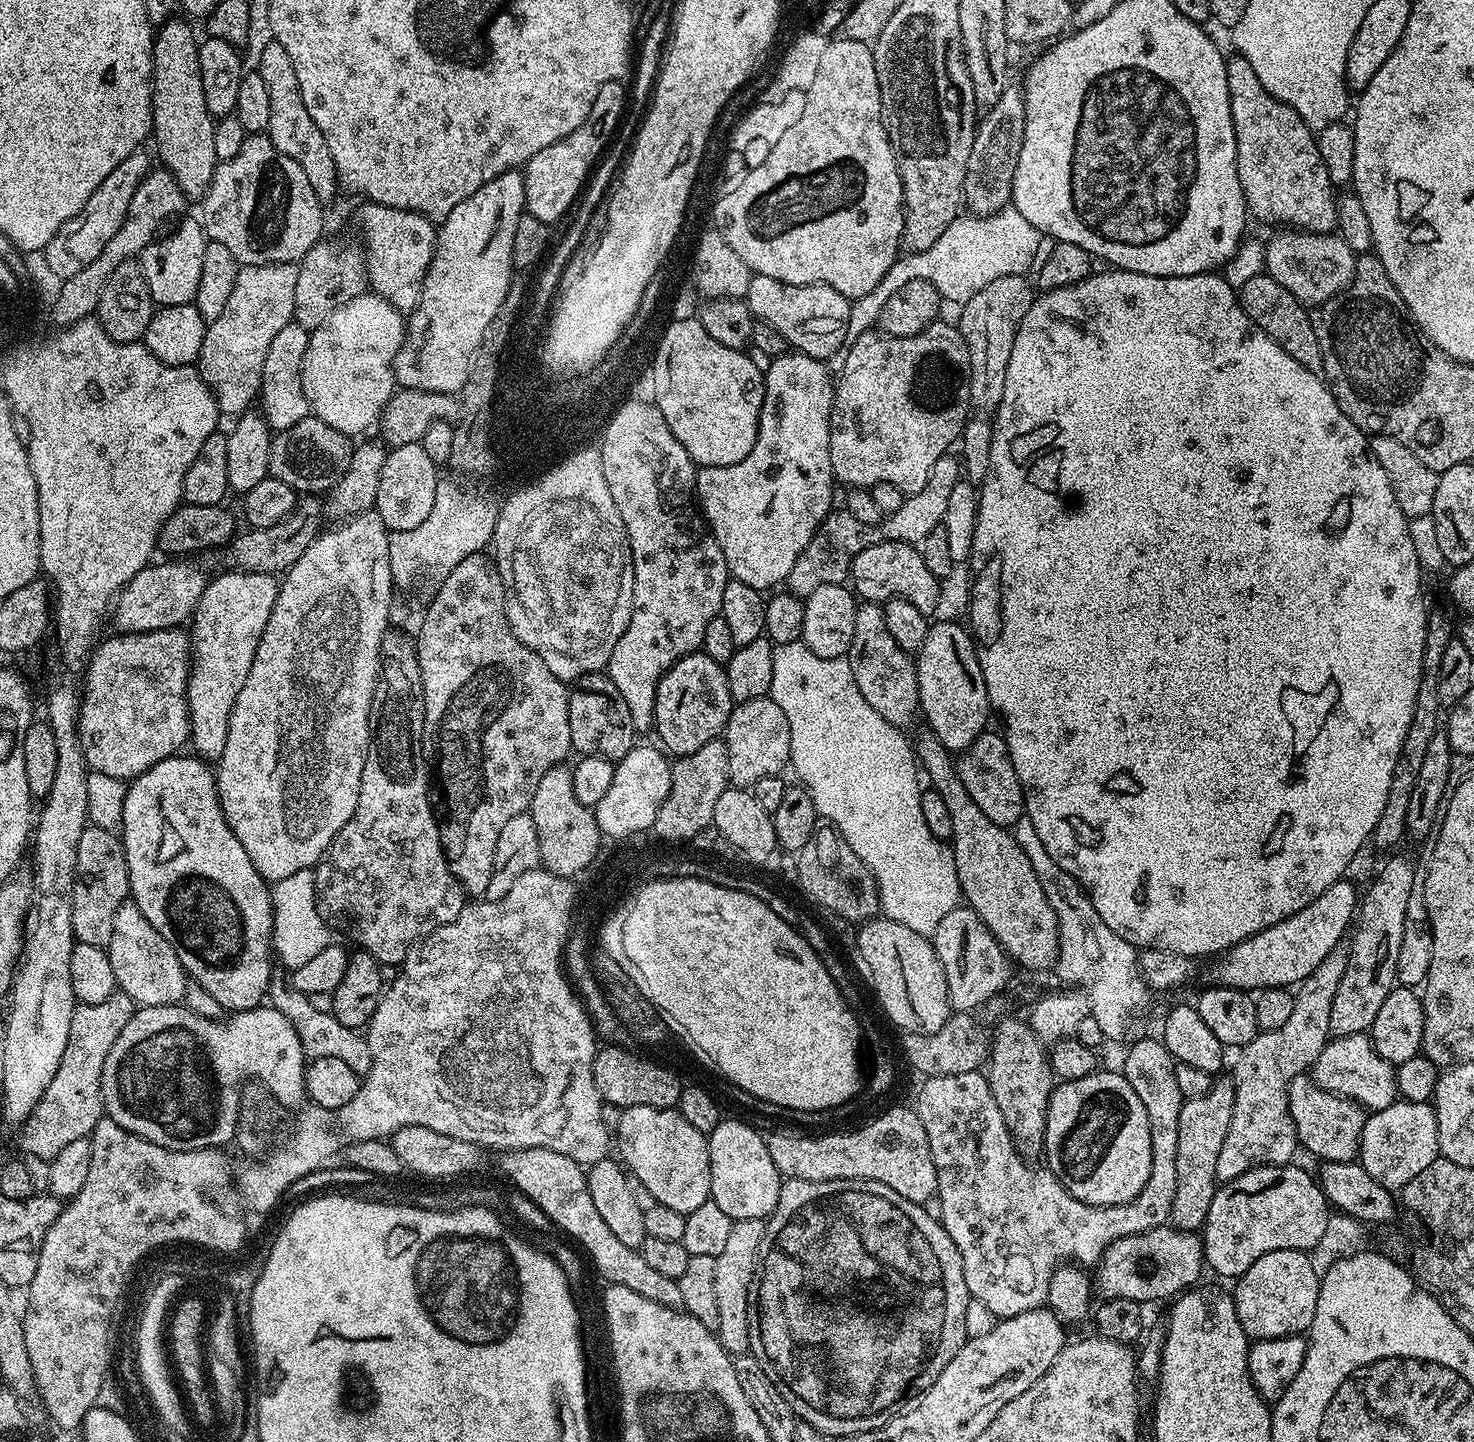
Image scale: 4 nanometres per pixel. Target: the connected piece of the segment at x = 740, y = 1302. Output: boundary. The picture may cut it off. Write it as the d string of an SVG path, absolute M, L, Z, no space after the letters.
M758 1218L734 1220L730 1226L730 1235L728 1235L722 1254L715 1256L714 1298L718 1301L718 1326L714 1331L721 1346L733 1358L745 1355L750 1348L748 1301L758 1271L760 1243L764 1237L764 1226L765 1221Z

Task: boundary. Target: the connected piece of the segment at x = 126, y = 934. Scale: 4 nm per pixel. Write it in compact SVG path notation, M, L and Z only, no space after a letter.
M131 900L119 906L114 929L106 949L117 987L141 1007L181 1003L185 999L188 975L168 939L154 930Z

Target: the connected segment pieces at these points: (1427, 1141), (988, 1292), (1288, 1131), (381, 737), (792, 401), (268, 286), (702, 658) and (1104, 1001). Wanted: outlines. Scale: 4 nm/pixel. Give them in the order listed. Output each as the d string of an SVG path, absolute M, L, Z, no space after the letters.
M1397 1099L1390 1106L1372 1112L1364 1121L1358 1163L1382 1186L1389 1190L1402 1190L1426 1166L1440 1156L1438 1146L1438 1118L1431 1103Z
M1163 1039L1136 1040L1129 1046L1122 1075L1130 1086L1134 1086L1134 1094L1138 1094L1142 1106L1146 1106L1152 1165L1150 1178L1146 1186L1142 1186L1138 1198L1128 1204L1105 1208L1083 1204L1071 1196L1047 1167L1032 1169L1028 1165L1031 1163L1020 1155L1010 1138L1010 1130L1006 1130L1006 1122L1002 1122L1002 1110L998 1110L998 1102L994 1102L994 1094L983 1071L929 1076L923 1081L914 1111L926 1129L930 1158L934 1158L936 1195L940 1198L939 1219L954 1246L958 1246L958 1254L962 1254L968 1294L975 1303L977 1300L985 1304L996 1318L1026 1314L1047 1301L1048 1283L1061 1264L1071 1261L1077 1266L1099 1265L1104 1259L1104 1251L1118 1238L1142 1234L1171 1221L1174 1194L1178 1191L1178 1114L1182 1114L1186 1099L1182 1090L1178 1090L1176 1066Z
M1341 944L1326 954L1313 974L1297 985L1294 994L1294 1011L1290 1014L1286 1026L1281 1026L1279 1030L1260 1032L1245 1048L1239 1049L1237 1056L1240 1057L1236 1060L1236 1069L1230 1073L1234 1086L1234 1106L1230 1118L1230 1130L1226 1130L1226 1142L1222 1142L1222 1151L1218 1153L1217 1181L1233 1180L1252 1168L1262 1168L1266 1164L1287 1164L1295 1157L1292 1155L1298 1152L1296 1127L1288 1113L1288 1087L1294 1077L1311 1069L1318 1054L1322 1054L1325 1044L1330 1039L1330 1009L1334 1004L1338 986L1342 982L1342 975L1346 972L1347 961L1347 945Z
M389 630L384 634L384 641L380 647L380 680L377 683L376 695L372 697L372 747L368 750L368 757L362 770L362 782L358 794L358 806L346 822L346 826L336 835L336 841L324 854L323 860L316 865L316 905L322 914L322 918L333 929L344 928L344 932L363 951L382 963L403 965L406 954L420 943L424 937L429 936L435 928L446 926L458 918L458 914L466 907L466 893L464 888L457 882L450 866L444 857L444 851L440 845L440 826L437 813L432 813L432 800L428 797L428 780L430 784L430 764L424 758L424 691L422 690L422 670L418 666L418 654L411 635L403 636L400 632Z
M795 350L789 351L783 356L775 357L769 364L772 365L766 368L764 372L764 401L760 411L760 432L756 436L750 454L746 454L746 458L742 458L742 462L734 462L730 466L701 467L696 473L696 491L694 493L695 499L698 501L699 511L708 525L708 531L716 539L722 554L726 558L729 577L738 582L746 582L746 586L754 586L761 590L772 587L772 589L775 589L787 581L790 570L794 570L794 562L798 558L798 554L802 554L802 550L806 550L806 546L816 537L820 525L824 523L824 519L834 508L834 504L832 504L834 477L830 466L830 430L828 429L830 414L832 413L832 393L834 391L833 373L828 373L827 367L829 365L825 361L815 360L813 356L806 356L804 353Z
M245 264L240 269L238 278L234 282L234 290L230 293L230 302L226 302L226 310L218 318L214 318L204 329L204 341L198 361L200 377L206 382L206 386L216 398L216 406L225 417L235 418L249 411L257 403L260 394L260 383L262 382L262 366L266 362L266 353L270 351L270 342L274 342L278 330L282 326L293 323L294 320L294 286L298 286L298 267L296 264Z
M702 650L691 652L667 668L658 682L652 711L654 732L660 735L659 743L673 757L694 754L694 750L706 746L706 742L717 739L725 731L733 707L724 665L714 662Z
M1027 814L1014 825L1014 835L1018 846L1026 850L1026 858L1030 858L1030 866L1034 866L1034 874L1038 874L1038 882L1042 882L1042 890L1046 890L1046 898L1058 918L1060 952L1056 955L1054 972L1065 980L1065 985L1082 986L1088 993L1091 1016L1102 1029L1105 1041L1122 1039L1136 1024L1136 1008L1142 1007L1150 995L1149 986L1141 976L1138 949L1126 942L1126 938L1118 938L1118 934L1098 918L1098 910L1094 910L1080 883L1050 858Z

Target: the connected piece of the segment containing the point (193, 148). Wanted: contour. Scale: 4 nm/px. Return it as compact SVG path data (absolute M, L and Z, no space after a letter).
M177 18L169 19L167 22L159 25L155 29L154 39L152 41L152 130L151 135L156 136L156 152L160 155L159 163L168 169L168 172L174 178L174 182L178 182L178 186L182 190L182 194L189 201L199 201L206 194L206 190L210 186L210 182L214 178L214 170L217 166L216 155L214 154L214 130L216 129L216 120L208 110L206 110L206 96L202 94L202 72L198 66L198 36L192 33L192 28L187 24L189 21L176 20Z

